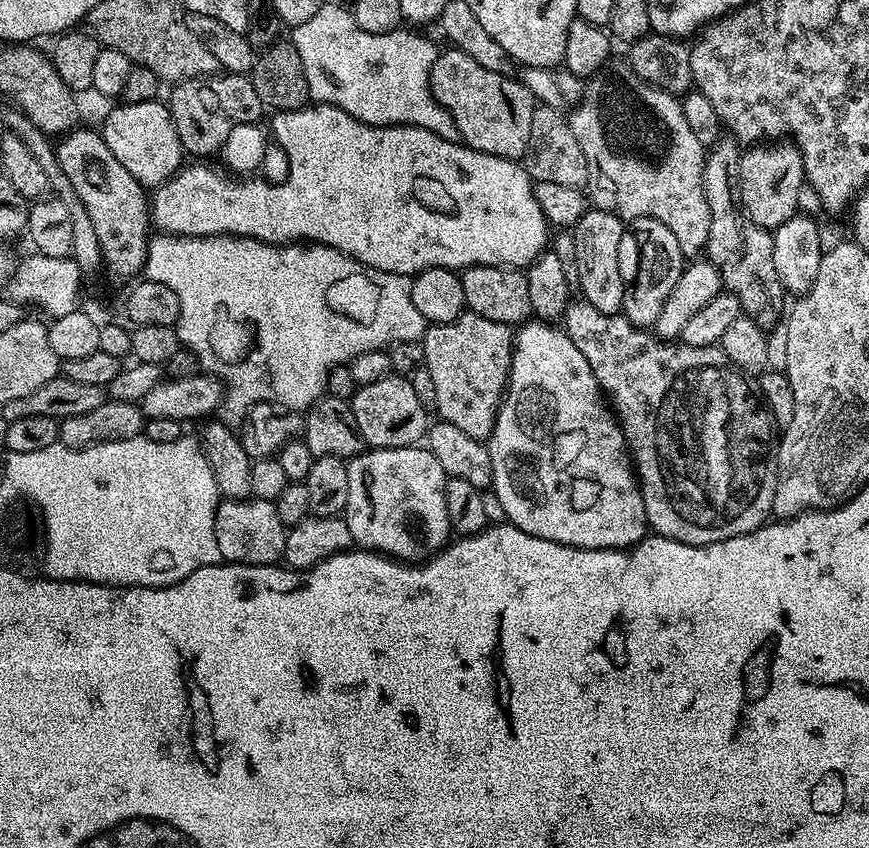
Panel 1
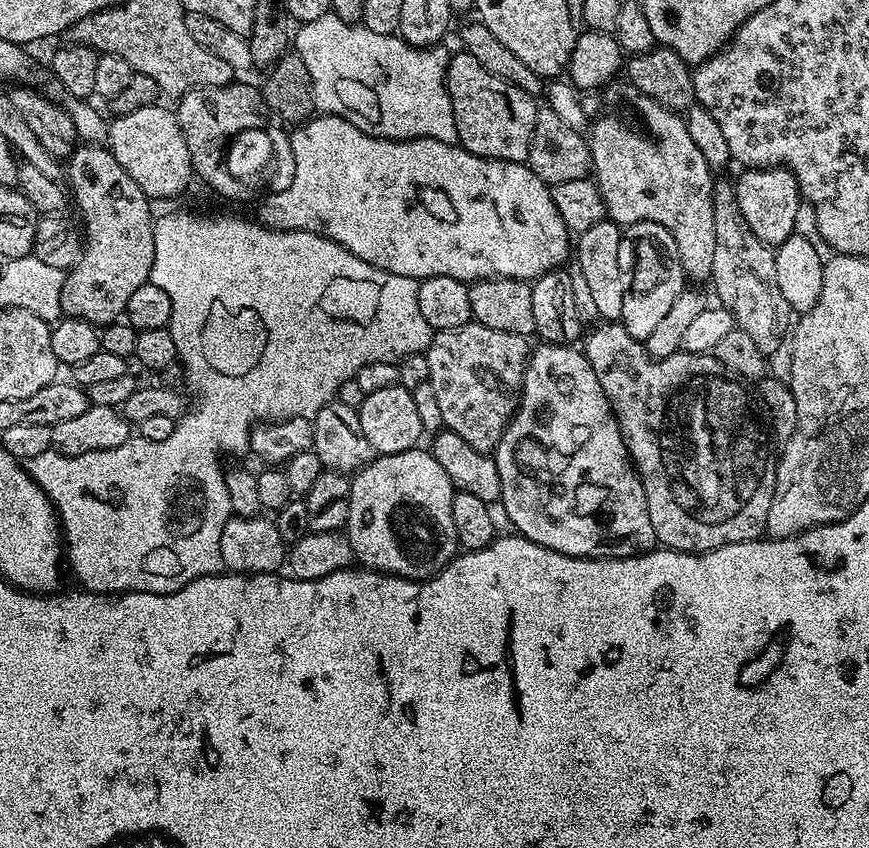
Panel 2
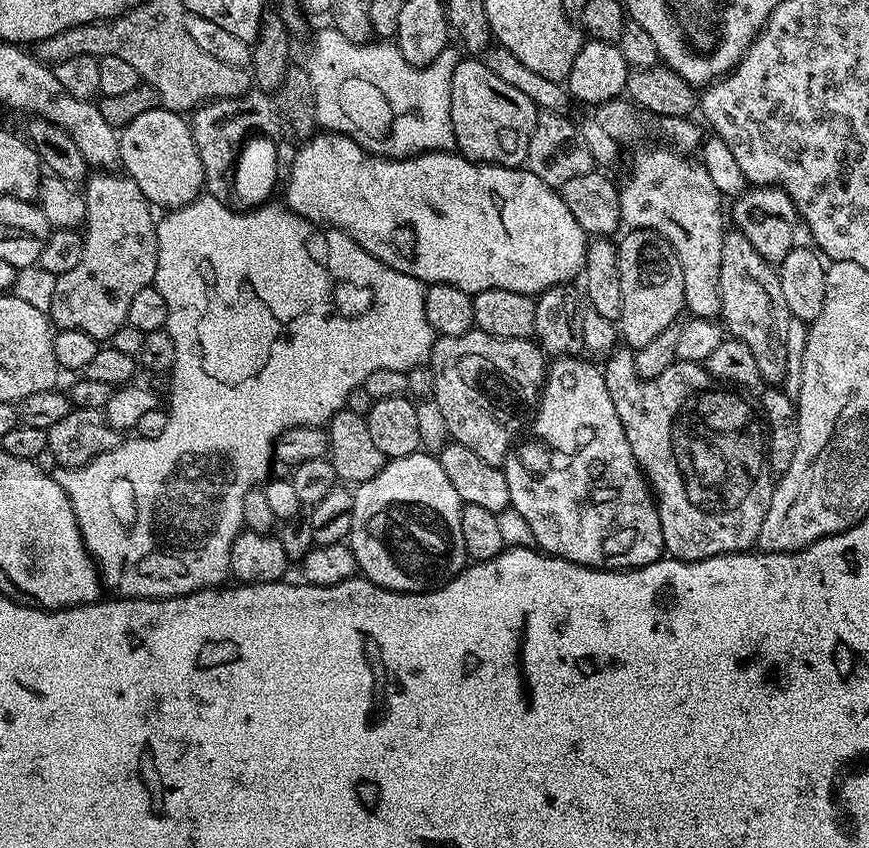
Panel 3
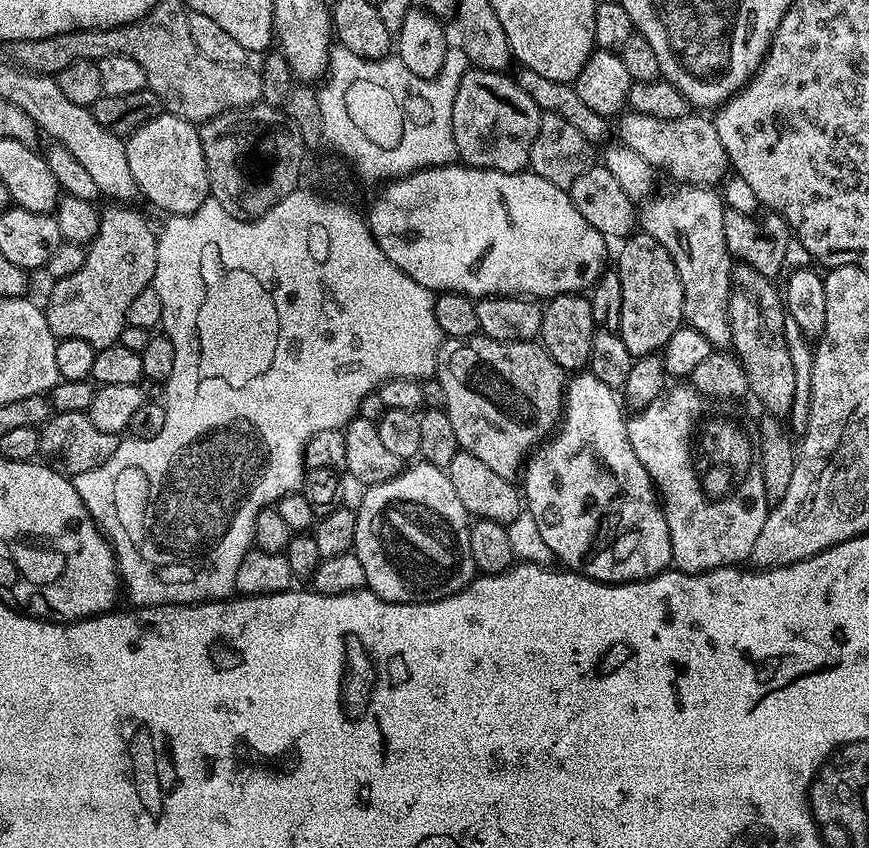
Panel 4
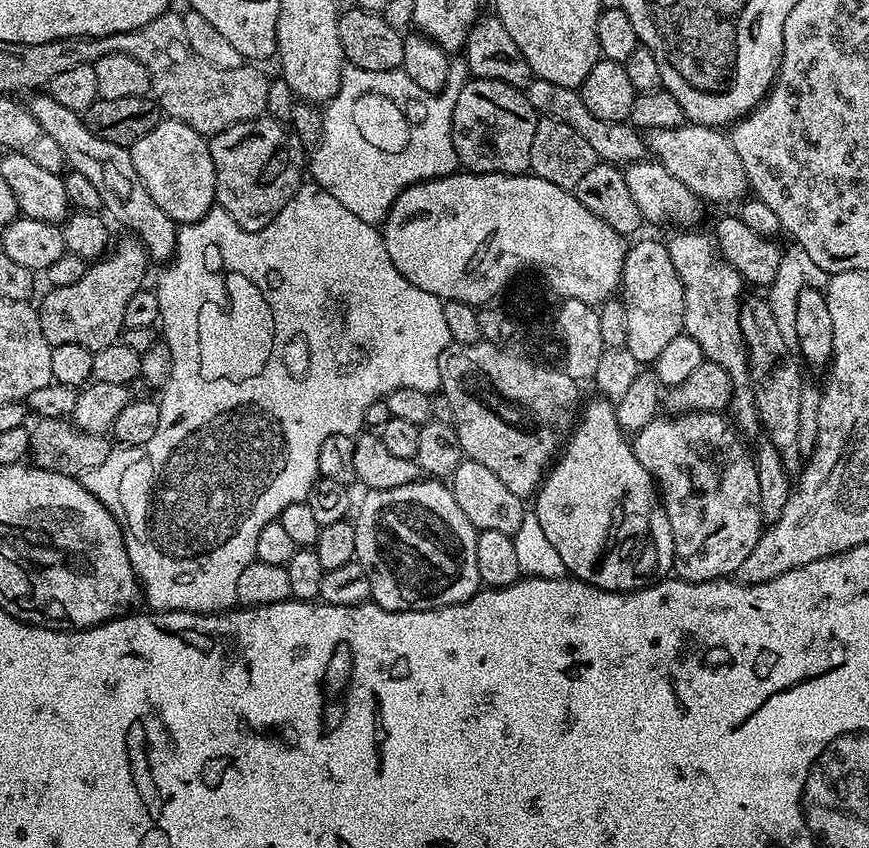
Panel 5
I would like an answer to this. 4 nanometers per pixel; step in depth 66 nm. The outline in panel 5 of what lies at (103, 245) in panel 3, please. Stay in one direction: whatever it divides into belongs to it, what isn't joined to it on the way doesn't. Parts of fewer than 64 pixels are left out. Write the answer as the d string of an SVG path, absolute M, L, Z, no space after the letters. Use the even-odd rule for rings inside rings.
M124 234L117 244L115 241L114 247L107 255L89 263L86 274L82 274L82 278L78 278L78 282L74 282L74 286L49 287L44 301L38 304L40 325L42 334L46 334L46 342L53 346L57 344L86 346L91 352L97 352L117 343L125 329L126 302L130 302L130 297L138 294L138 290L145 287L144 275L148 272L148 264L150 265L150 257L148 251L144 249L143 242L136 236Z

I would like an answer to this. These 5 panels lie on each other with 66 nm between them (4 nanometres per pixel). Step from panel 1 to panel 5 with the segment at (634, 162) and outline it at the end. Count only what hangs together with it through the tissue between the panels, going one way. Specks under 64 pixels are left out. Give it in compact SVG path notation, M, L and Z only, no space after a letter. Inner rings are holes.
M680 230L677 236L667 237L670 262L678 270L684 287L683 335L694 338L702 346L705 360L722 366L732 379L732 402L730 416L741 433L761 431L760 415L756 412L756 399L748 374L748 348L740 325L740 305L745 295L745 280L738 270L721 258L716 250L715 239L700 230Z

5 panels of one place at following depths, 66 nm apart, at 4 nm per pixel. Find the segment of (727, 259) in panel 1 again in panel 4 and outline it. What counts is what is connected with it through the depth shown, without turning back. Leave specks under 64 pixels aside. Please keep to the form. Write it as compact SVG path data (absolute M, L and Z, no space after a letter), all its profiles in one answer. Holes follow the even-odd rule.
M740 262L732 270L732 293L728 299L728 317L732 331L731 347L742 362L748 374L748 391L764 403L763 411L781 418L787 417L792 408L795 394L793 361L790 359L789 347L786 344L786 301L781 289L776 289L771 279L750 265Z

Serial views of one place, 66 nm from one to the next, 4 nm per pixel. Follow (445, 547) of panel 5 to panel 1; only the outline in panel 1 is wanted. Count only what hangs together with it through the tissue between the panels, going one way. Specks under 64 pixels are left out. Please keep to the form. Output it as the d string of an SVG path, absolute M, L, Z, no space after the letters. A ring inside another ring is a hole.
M427 447L368 448L347 461L347 465L348 485L342 518L346 526L350 526L353 545L365 552L379 552L382 556L390 556L393 560L423 562L435 556L449 543L452 527L446 514L446 477L438 458L434 458Z

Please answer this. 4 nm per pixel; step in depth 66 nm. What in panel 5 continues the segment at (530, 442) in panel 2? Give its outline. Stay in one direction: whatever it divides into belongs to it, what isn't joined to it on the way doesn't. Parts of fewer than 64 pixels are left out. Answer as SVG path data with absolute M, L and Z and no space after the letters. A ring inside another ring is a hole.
M597 398L593 404L585 403L578 416L578 423L574 431L567 437L558 459L549 467L543 484L540 485L534 497L534 511L542 526L542 531L546 534L547 541L554 546L567 571L577 580L585 580L588 584L593 584L595 588L601 588L607 592L637 592L639 588L649 588L651 584L656 584L659 580L665 579L673 571L672 559L674 558L674 534L670 530L670 518L664 509L663 499L658 491L658 485L653 480L652 475L638 462L638 458L632 453L632 445L626 439L625 433L615 422L610 423L610 408L603 399Z

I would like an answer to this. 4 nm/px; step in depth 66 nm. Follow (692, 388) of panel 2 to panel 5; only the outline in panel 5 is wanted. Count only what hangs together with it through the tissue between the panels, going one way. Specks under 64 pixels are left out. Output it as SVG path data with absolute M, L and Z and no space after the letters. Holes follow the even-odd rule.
M681 412L668 414L665 420L651 420L645 428L635 433L631 441L632 453L656 481L664 509L670 518L670 530L674 534L672 567L675 575L689 584L735 577L738 566L742 566L750 550L758 546L760 533L766 527L756 462L743 439L745 437L727 415L718 412Z

